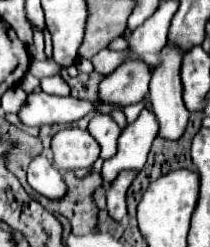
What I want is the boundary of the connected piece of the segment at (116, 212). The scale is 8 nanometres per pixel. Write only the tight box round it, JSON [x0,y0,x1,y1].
[106,172,136,222]

